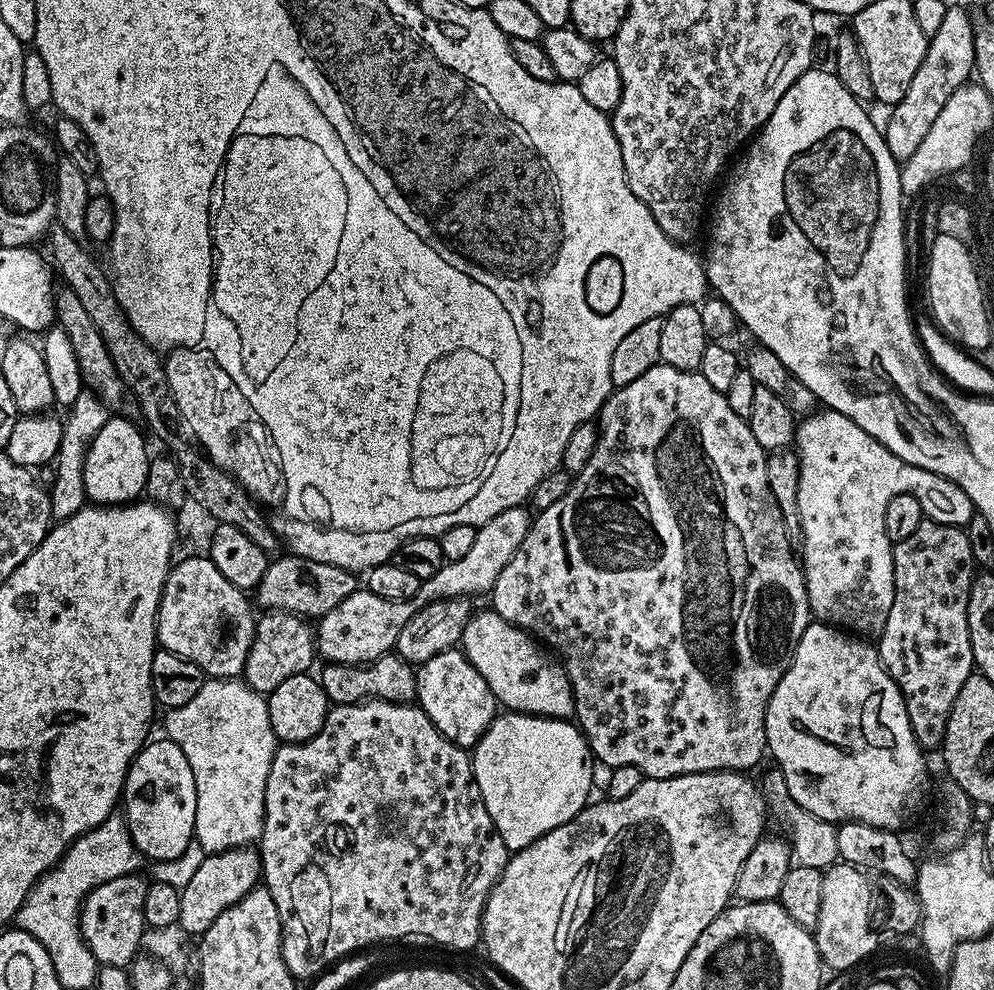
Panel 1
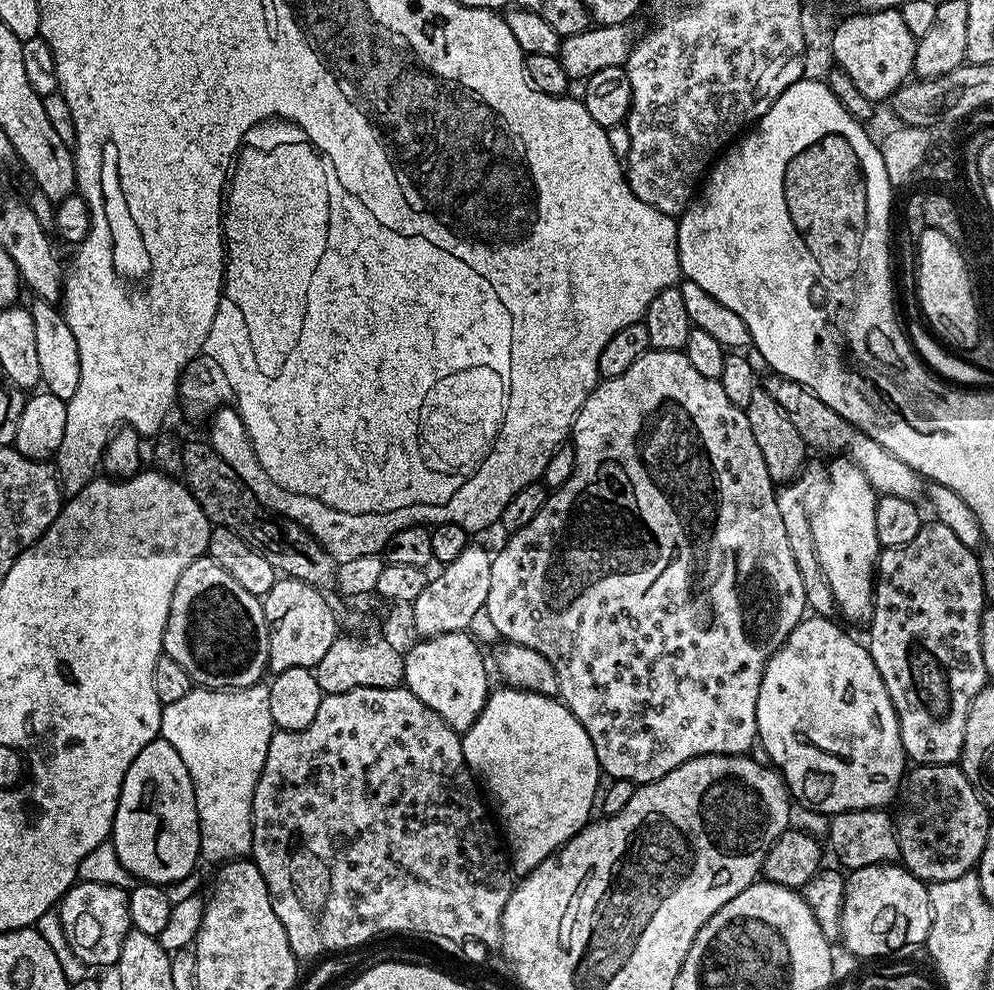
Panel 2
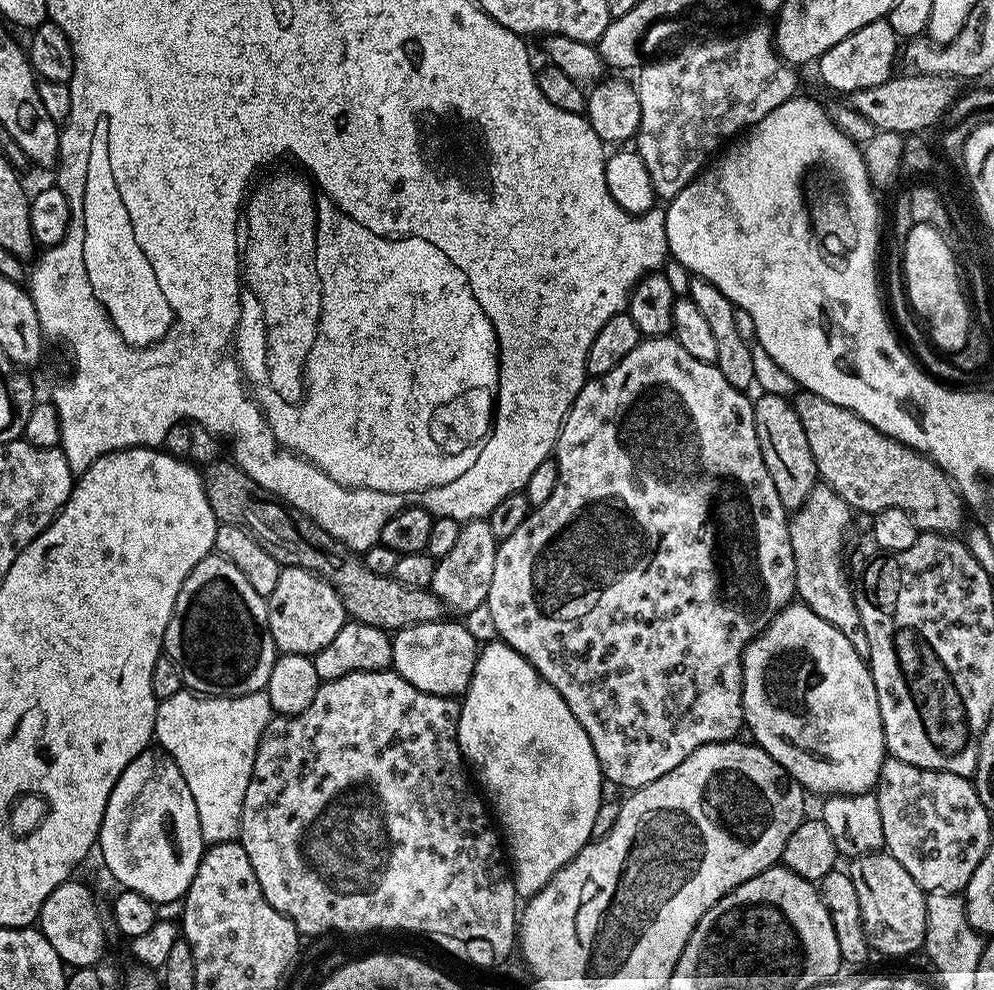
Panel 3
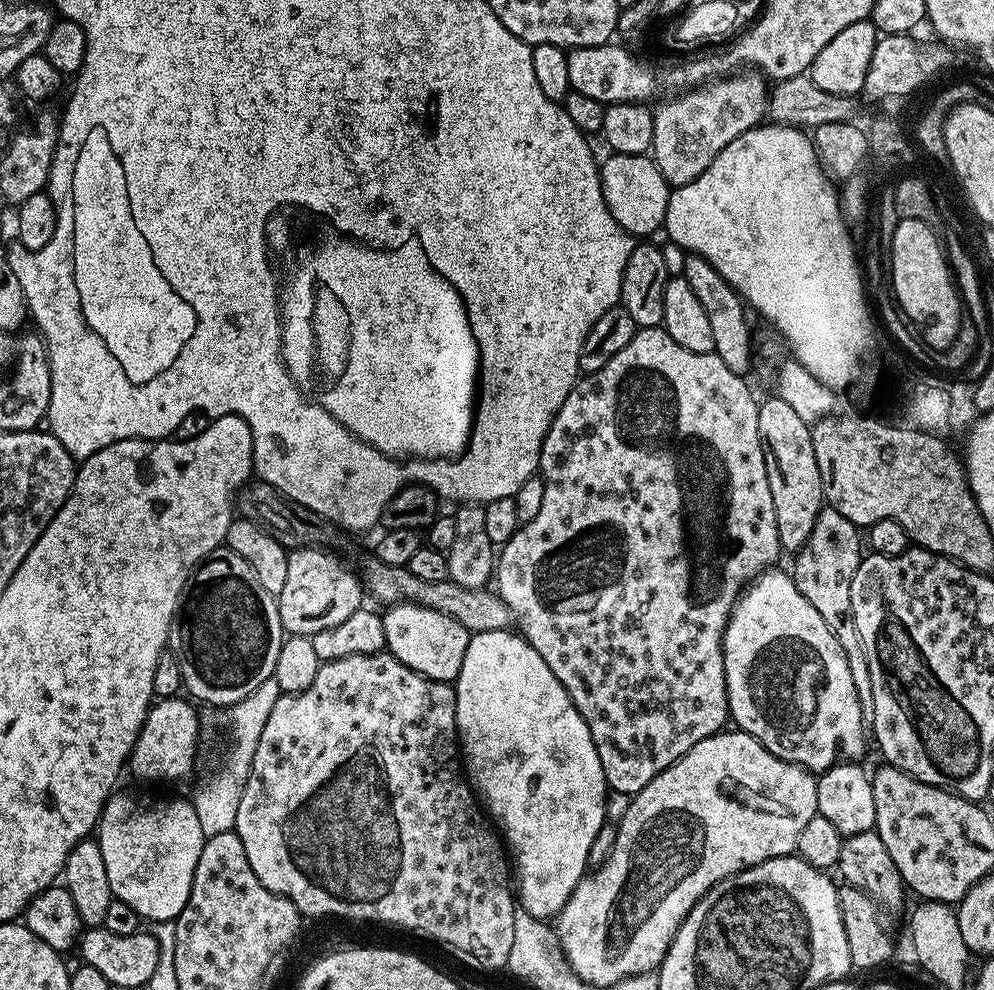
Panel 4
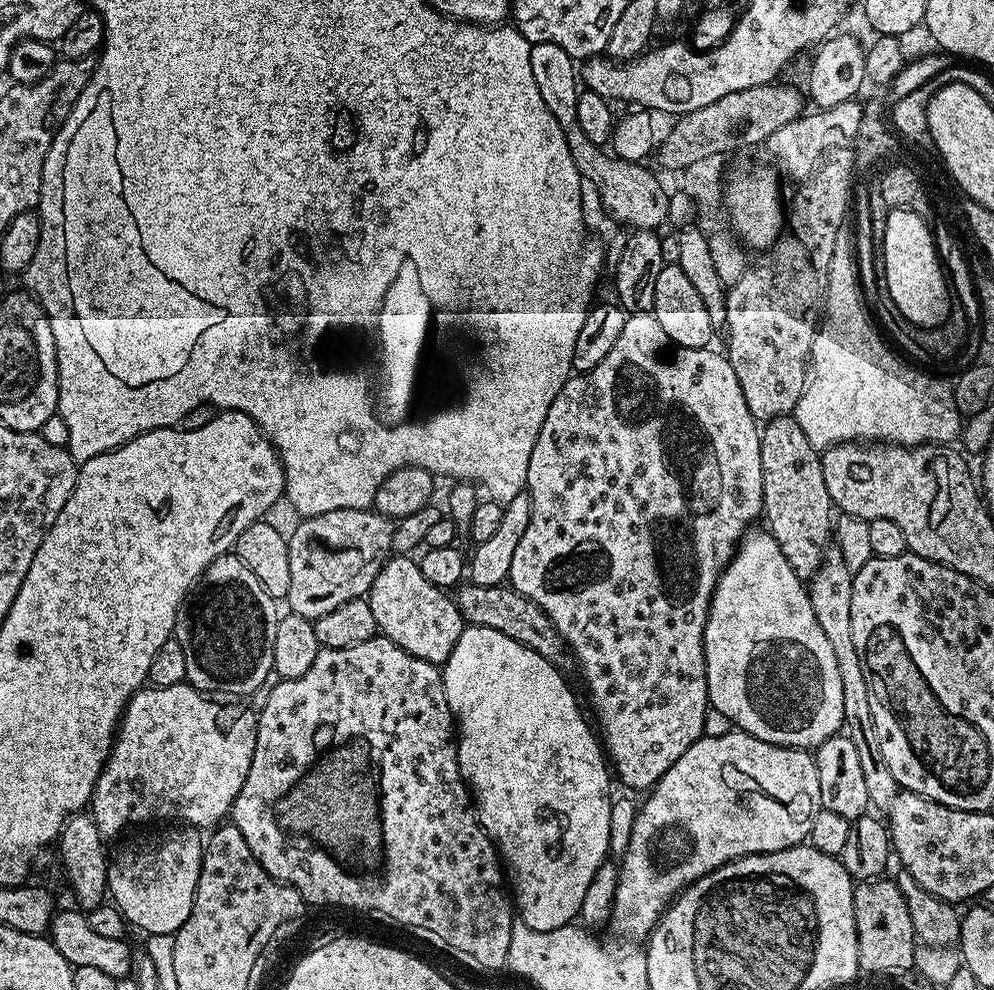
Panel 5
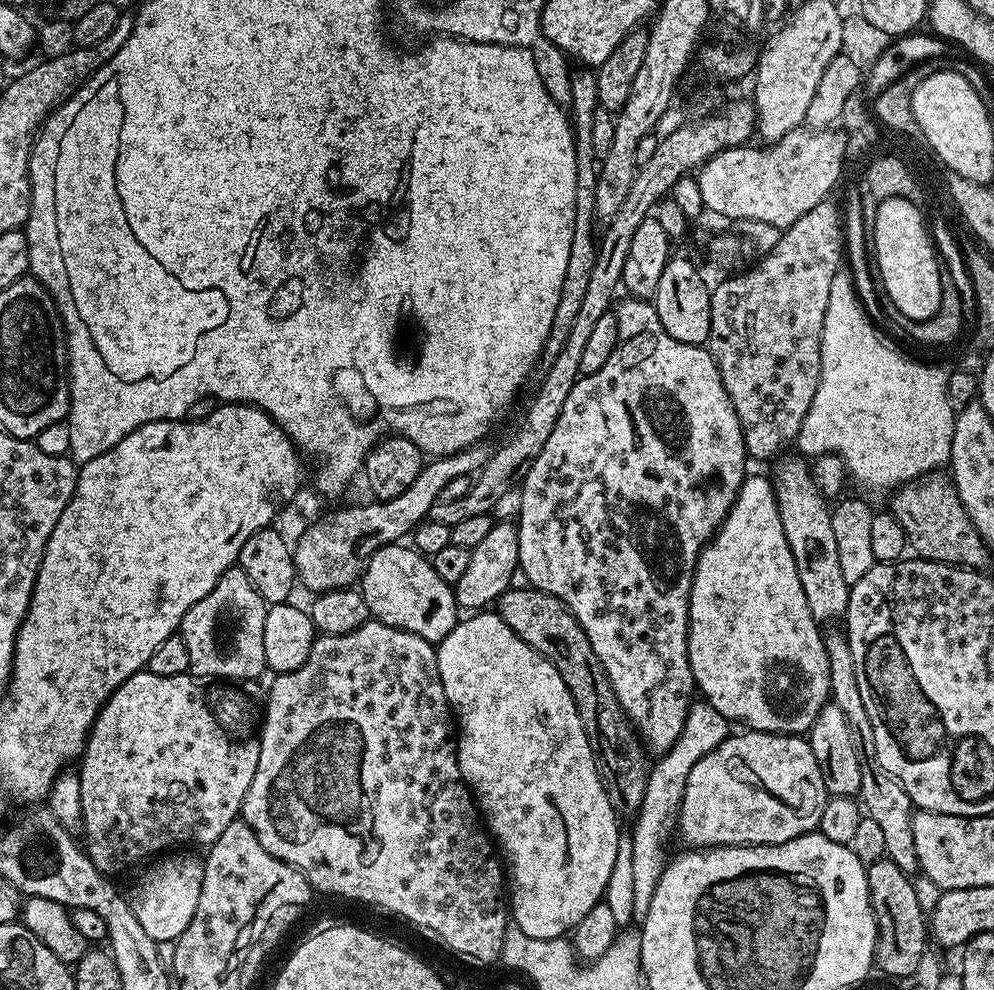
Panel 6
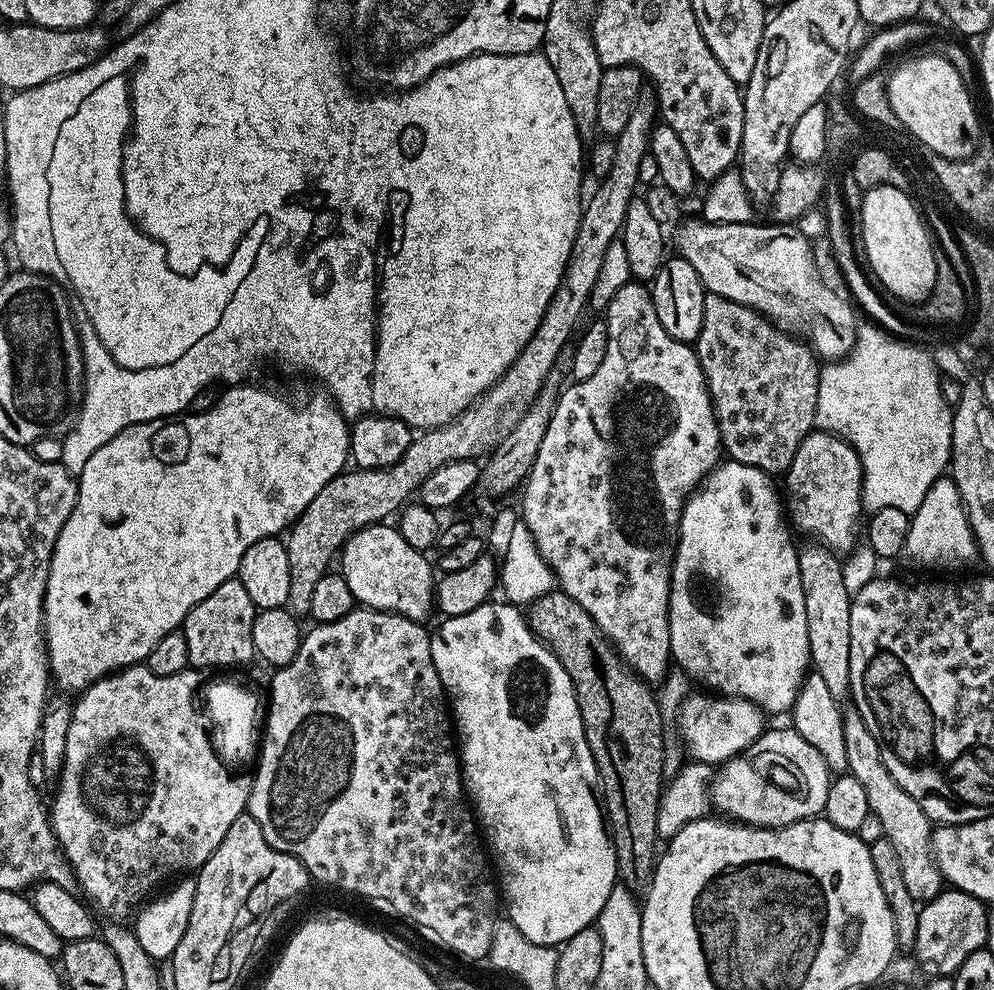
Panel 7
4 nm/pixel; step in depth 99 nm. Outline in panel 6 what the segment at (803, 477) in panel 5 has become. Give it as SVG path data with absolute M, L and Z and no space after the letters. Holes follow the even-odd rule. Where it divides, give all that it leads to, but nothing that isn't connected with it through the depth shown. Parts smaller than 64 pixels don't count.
M800 454L788 455L781 455L771 465L770 479L778 502L778 514L782 518L782 530L786 534L790 554L794 554L798 582L802 582L802 594L806 594L810 614L815 620L825 622L836 620L839 616L841 619L848 611L850 586L842 578L841 563L838 562L837 543L834 542L831 525L832 508L816 484L809 461Z

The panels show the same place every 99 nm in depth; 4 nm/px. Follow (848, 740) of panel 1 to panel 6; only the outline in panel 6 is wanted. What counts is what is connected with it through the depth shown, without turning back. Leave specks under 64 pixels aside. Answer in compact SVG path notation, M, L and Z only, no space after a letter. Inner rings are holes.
M767 475L752 476L745 479L736 495L736 503L728 511L728 517L720 526L720 531L704 545L696 563L696 573L692 579L690 602L688 603L688 661L690 670L696 679L699 695L710 706L718 710L728 721L741 720L745 729L754 732L776 732L780 736L804 734L812 727L818 714L829 703L832 687L830 686L830 666L828 655L824 649L824 638L821 625L810 614L810 606L806 602L806 594L802 594L802 582L798 582L798 570L794 566L794 554L790 554L790 546L786 542L786 534L782 530L782 518L778 514L778 502L772 489L772 481Z

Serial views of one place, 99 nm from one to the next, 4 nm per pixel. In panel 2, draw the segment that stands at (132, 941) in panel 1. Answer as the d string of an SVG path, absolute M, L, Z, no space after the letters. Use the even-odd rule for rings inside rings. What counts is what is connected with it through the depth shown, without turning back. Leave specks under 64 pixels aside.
M81 879L61 898L58 915L66 942L84 965L111 969L118 963L123 939L132 928L128 894L123 887Z

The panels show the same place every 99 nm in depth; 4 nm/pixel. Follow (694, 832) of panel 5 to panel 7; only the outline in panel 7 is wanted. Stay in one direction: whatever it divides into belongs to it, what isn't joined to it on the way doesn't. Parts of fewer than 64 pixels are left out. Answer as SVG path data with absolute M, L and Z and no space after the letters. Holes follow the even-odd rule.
M769 727L745 752L732 757L732 776L721 771L715 777L710 788L711 807L733 821L752 824L756 828L781 828L799 820L811 820L819 817L826 806L826 790L830 783L828 764L825 756L818 754L818 750L814 750L814 746L810 746L810 742L806 742L806 738L802 738L795 728Z

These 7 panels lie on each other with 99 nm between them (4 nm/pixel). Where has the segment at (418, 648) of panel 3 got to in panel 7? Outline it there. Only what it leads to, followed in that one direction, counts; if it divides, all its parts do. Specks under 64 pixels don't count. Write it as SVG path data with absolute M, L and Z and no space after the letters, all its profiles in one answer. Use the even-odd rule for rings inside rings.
M381 522L378 524L371 524L369 528L359 528L353 536L348 537L347 542L345 542L342 551L338 556L338 572L339 575L344 577L346 586L350 586L350 590L352 591L352 599L357 605L365 608L378 608L381 612L395 612L397 616L404 616L408 620L424 622L427 621L426 618L428 616L428 611L433 611L434 608L434 575L432 576L432 568L428 565L427 558L428 556L425 555L423 551L410 546L410 544L402 538L402 534L396 526L393 526L388 522Z

